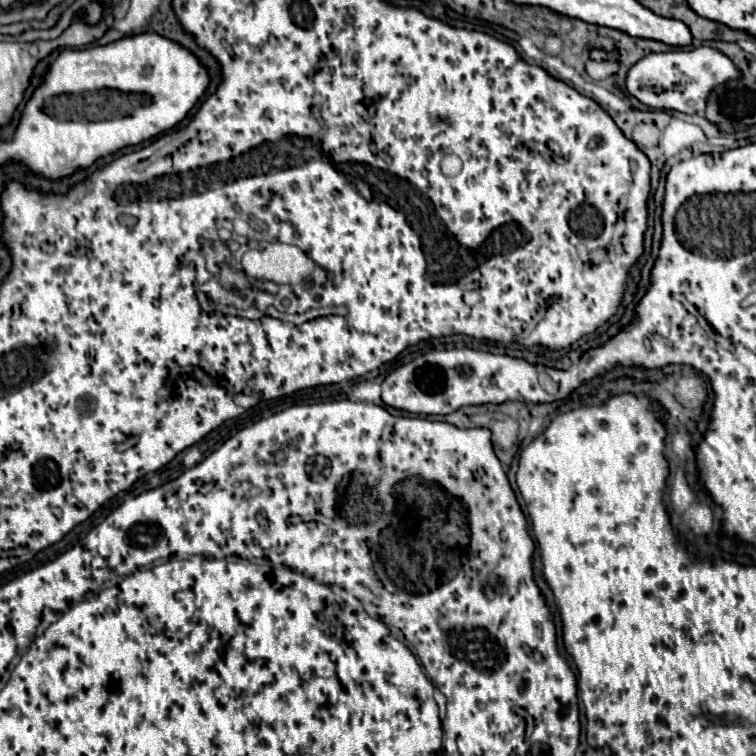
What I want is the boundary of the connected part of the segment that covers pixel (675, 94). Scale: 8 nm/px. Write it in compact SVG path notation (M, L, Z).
M694 47L690 51L650 53L640 59L627 73L626 93L653 109L702 115L710 91L716 85L734 79L742 79L742 73L722 51L712 47Z

